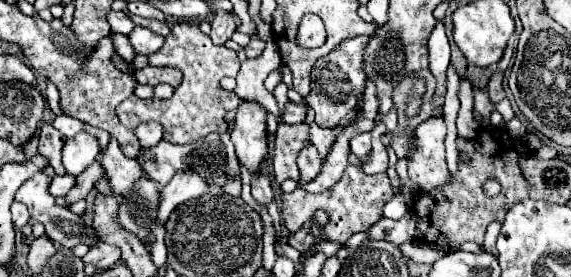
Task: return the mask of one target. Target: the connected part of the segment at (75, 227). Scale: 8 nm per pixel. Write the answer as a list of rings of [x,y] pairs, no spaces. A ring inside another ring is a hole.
[[[44,172],[34,174],[30,180],[26,180],[26,182],[18,188],[16,200],[22,202],[22,204],[26,204],[28,212],[30,212],[30,216],[32,216],[32,222],[44,224],[46,234],[48,234],[54,242],[58,242],[58,244],[62,244],[62,246],[66,246],[66,248],[74,248],[74,246],[80,244],[80,242],[92,246],[92,244],[98,240],[96,230],[94,230],[92,226],[86,226],[86,224],[80,220],[80,216],[72,214],[68,208],[62,208],[62,206],[56,204],[56,198],[48,192],[48,184],[50,184],[50,182],[52,182],[52,178],[46,176]]]

